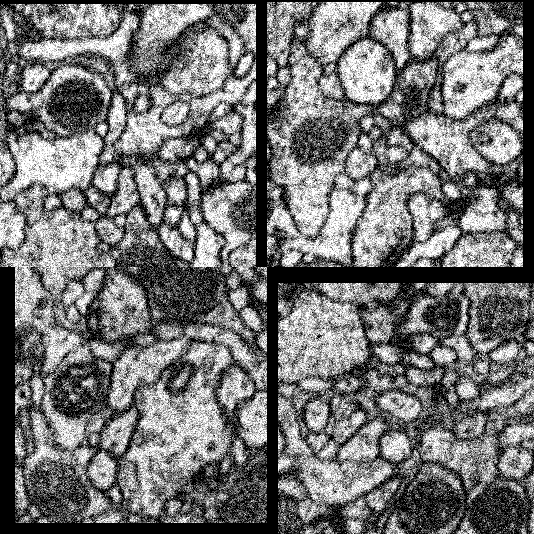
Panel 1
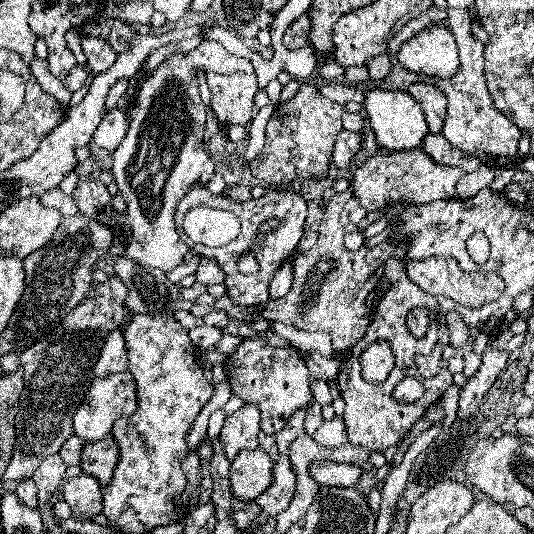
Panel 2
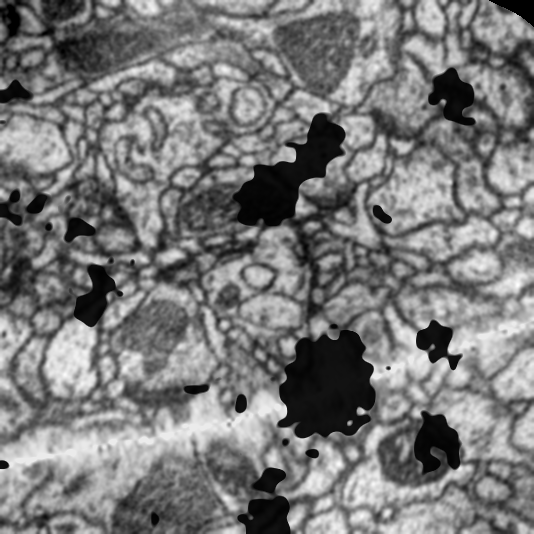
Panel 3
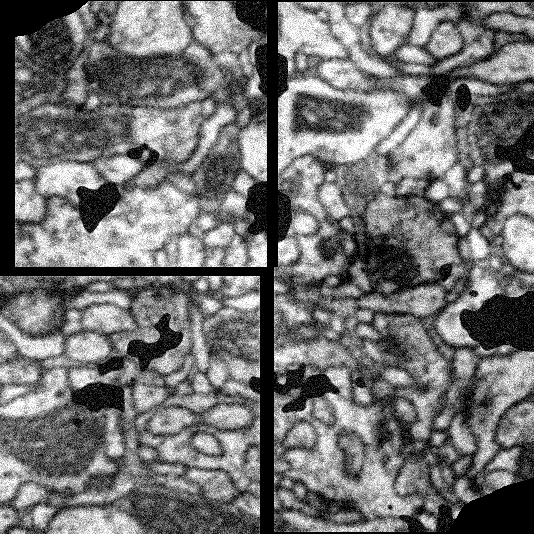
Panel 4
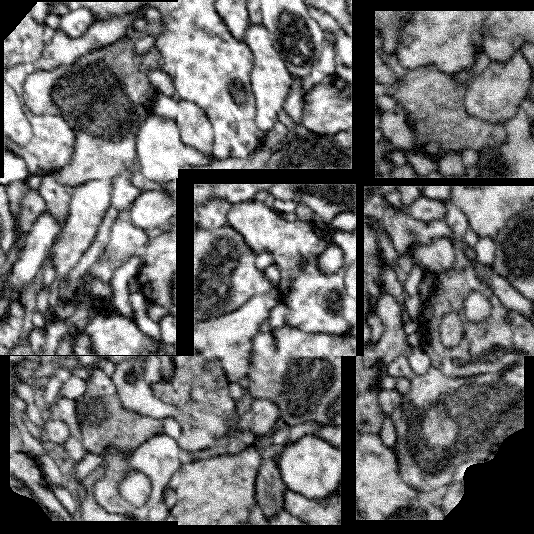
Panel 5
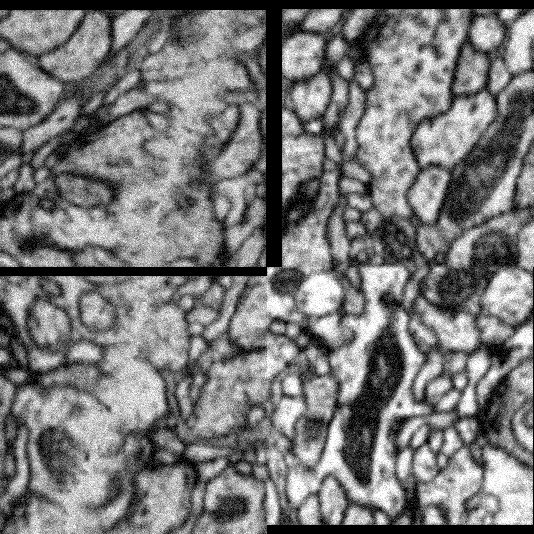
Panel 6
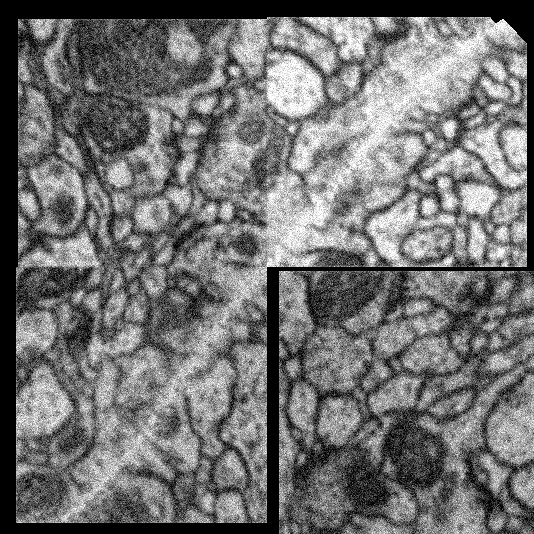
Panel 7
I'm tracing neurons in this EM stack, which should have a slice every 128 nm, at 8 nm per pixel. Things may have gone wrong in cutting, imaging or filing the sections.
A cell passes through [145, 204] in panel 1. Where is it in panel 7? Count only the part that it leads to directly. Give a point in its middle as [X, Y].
[120, 231]

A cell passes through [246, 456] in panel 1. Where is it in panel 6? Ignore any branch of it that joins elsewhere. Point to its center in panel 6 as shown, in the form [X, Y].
[310, 97]

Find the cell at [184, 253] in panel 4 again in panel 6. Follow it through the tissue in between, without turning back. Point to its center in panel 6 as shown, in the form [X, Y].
[361, 201]

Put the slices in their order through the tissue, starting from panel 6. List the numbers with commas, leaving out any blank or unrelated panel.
6, 2, 4, 3, 7, 5, 1

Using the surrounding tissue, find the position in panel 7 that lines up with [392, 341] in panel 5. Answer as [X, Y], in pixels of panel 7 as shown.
[201, 182]

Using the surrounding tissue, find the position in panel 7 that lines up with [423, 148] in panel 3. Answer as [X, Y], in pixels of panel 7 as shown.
[287, 475]

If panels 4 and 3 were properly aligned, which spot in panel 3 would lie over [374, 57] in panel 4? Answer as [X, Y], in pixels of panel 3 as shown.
[321, 513]

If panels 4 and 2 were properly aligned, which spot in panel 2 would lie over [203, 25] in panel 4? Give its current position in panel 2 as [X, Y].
[20, 241]

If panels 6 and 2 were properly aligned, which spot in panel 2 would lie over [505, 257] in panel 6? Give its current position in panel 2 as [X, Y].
[39, 288]

